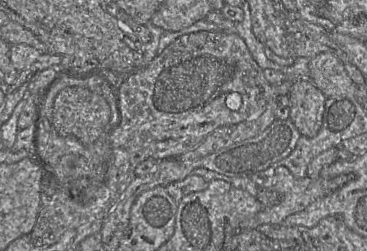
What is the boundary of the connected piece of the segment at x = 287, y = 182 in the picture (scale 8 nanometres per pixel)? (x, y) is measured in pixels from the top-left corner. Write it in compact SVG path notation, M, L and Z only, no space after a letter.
M279 167L276 169L272 189L282 195L282 200L272 207L263 206L261 211L242 221L239 230L258 229L262 225L281 225L288 216L305 210L349 180L348 175L332 179L308 176L297 179L287 168Z

